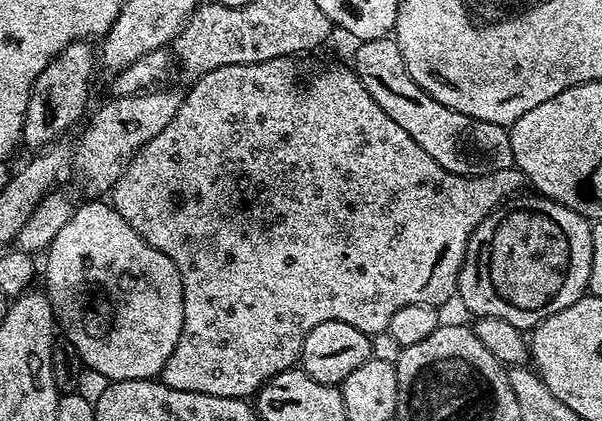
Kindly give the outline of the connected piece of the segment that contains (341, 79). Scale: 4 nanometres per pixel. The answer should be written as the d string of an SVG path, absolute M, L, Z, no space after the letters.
M277 57L276 59L268 59L267 61L252 63L251 65L225 65L224 67L216 67L216 71L208 71L203 77L197 78L191 84L194 86L190 90L188 88L185 90L180 107L176 111L176 115L168 123L168 127L164 127L164 131L160 131L160 135L156 135L154 139L148 139L142 147L134 152L134 156L126 163L126 169L116 179L113 189L108 194L109 204L113 205L117 213L124 215L124 223L128 223L128 227L132 227L132 231L136 231L136 235L140 235L140 239L144 239L144 243L156 247L156 251L164 251L164 255L168 255L168 259L172 259L176 271L180 271L184 323L180 331L180 339L176 343L172 355L168 355L168 363L164 363L160 374L162 384L172 387L176 391L192 391L200 395L250 399L257 394L263 383L268 379L295 368L301 362L304 339L308 335L308 331L312 331L312 327L316 327L320 323L328 323L329 321L352 323L352 327L373 335L389 330L392 323L392 315L396 315L396 311L400 311L400 307L408 307L412 303L442 307L442 304L449 297L453 298L458 292L460 267L462 266L462 260L466 254L468 239L472 235L472 231L492 210L497 209L503 201L515 196L521 190L518 188L524 185L521 171L515 168L492 171L488 175L480 175L479 177L461 177L460 175L452 175L448 171L444 171L444 167L440 167L440 163L436 163L436 159L432 159L432 155L427 155L424 152L424 147L420 147L420 143L416 143L416 139L412 139L412 135L408 135L408 131L404 131L404 127L400 127L400 123L393 121L381 109L380 103L376 103L376 99L372 99L372 95L368 95L368 91L364 91L364 83L360 83L360 79L354 74L353 68L349 64L310 66L305 65L302 61L305 60L295 59L294 57Z

